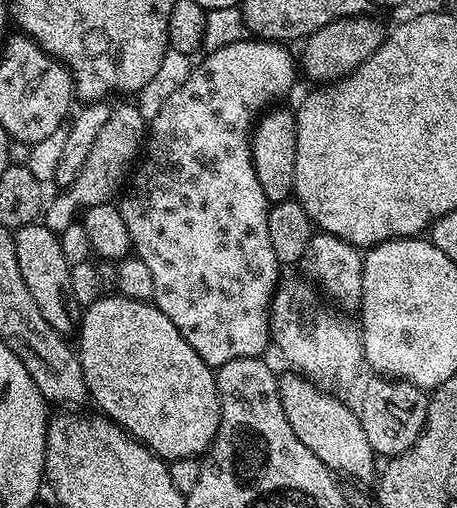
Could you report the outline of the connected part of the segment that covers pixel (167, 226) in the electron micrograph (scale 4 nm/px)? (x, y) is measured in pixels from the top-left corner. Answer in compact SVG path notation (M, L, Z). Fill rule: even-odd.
M248 39L205 54L205 59L200 64L197 62L193 66L186 81L167 98L166 103L162 105L162 109L159 110L158 115L154 117L147 128L146 150L143 152L142 162L135 168L130 179L130 186L123 192L118 203L122 213L122 221L126 221L126 229L132 238L132 251L135 258L146 261L146 269L150 269L154 280L152 299L156 307L162 313L166 313L166 317L170 317L170 321L174 321L178 333L182 333L182 337L186 337L186 341L192 346L194 353L198 353L198 357L202 357L202 361L206 361L206 365L213 369L218 369L222 365L226 365L226 361L234 361L238 357L263 356L265 354L263 351L270 347L268 317L272 306L272 297L278 285L276 277L282 269L274 257L274 249L270 245L270 233L266 229L270 204L266 193L262 193L262 185L258 185L258 177L254 173L250 132L254 126L252 107L267 108L271 104L268 103L271 99L280 99L291 89L296 75L298 79L298 67L294 62L294 55L291 55L284 47L287 46L276 41Z

